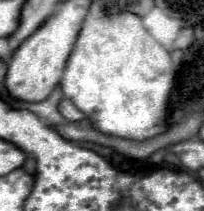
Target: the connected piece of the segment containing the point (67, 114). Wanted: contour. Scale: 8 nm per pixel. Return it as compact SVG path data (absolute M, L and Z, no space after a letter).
M63 98L63 100L59 102L59 114L61 114L67 122L77 122L77 120L83 120L83 118L85 118L85 114L83 114L79 108L75 108L75 104L73 104L69 98Z

